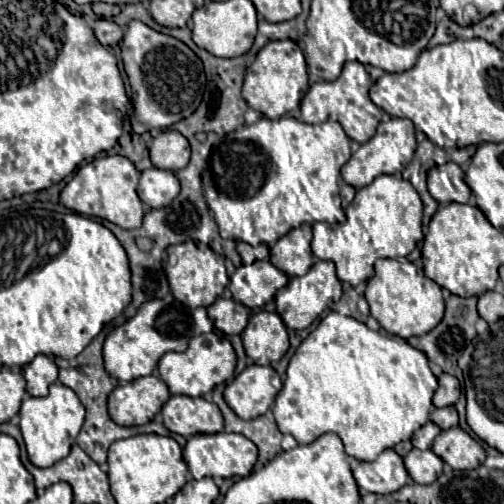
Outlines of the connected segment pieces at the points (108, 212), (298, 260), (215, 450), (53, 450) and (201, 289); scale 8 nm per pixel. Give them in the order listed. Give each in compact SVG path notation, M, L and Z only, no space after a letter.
M110 155L102 159L94 159L92 163L84 165L76 171L76 175L66 183L66 187L60 191L60 203L76 213L88 215L88 217L100 217L116 223L122 229L136 229L142 223L144 209L142 201L136 195L140 173L132 165L130 159L122 155Z
M303 224L276 241L270 249L270 263L286 275L304 275L312 265L312 228Z
M212 433L212 435L192 435L184 447L184 461L188 465L188 471L194 479L202 477L246 477L254 463L256 463L258 451L256 445L250 439L244 439L244 435L238 433Z
M52 383L50 393L46 397L26 397L20 407L20 431L26 443L28 459L36 467L52 467L56 461L64 459L76 441L84 423L84 407L78 395L64 387L62 383Z
M186 241L186 243L169 247L164 271L168 275L172 295L190 309L212 305L222 295L224 287L228 285L225 258L216 254L210 247L194 243L194 241Z

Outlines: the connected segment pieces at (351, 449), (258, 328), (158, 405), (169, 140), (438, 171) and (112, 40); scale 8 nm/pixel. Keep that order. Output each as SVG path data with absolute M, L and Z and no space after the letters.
M332 311L300 343L290 359L284 387L280 389L272 411L278 429L292 435L300 445L308 445L320 435L332 431L342 439L350 457L374 461L384 449L394 447L400 441L410 441L412 433L428 421L436 387L438 381L428 367L428 357L408 345L406 339L390 335L384 330L382 333L372 330L352 317Z
M252 313L242 335L246 355L256 365L270 365L288 351L288 333L278 313Z
M156 375L138 377L112 391L108 397L108 413L118 425L144 425L162 409L168 397L168 385Z
M174 129L163 130L150 145L150 159L158 169L184 169L190 159L188 139Z
M452 161L440 167L432 167L428 171L428 191L442 205L452 202L468 203L470 189L462 177L462 169Z
M98 18L94 25L94 33L102 45L118 45L122 40L122 29L113 21Z

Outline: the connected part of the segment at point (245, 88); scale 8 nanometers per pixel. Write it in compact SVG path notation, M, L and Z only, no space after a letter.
M290 39L266 43L258 51L254 63L250 65L250 75L246 73L244 85L242 85L242 97L246 99L246 103L254 111L266 115L268 119L278 119L288 111L296 109L306 91L308 91L308 73L306 73L304 53Z

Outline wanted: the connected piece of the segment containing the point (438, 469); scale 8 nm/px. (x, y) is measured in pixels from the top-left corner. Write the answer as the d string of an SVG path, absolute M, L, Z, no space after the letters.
M412 449L404 457L404 465L416 483L434 483L442 475L442 459L430 449Z

